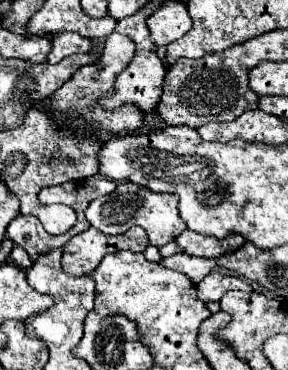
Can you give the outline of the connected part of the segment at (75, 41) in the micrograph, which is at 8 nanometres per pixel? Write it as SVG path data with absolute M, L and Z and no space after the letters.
M62 32L50 38L52 42L52 50L46 56L46 60L50 64L60 62L62 58L70 56L70 54L78 54L78 52L90 52L92 50L92 40L80 36L80 34L70 34L70 32Z

